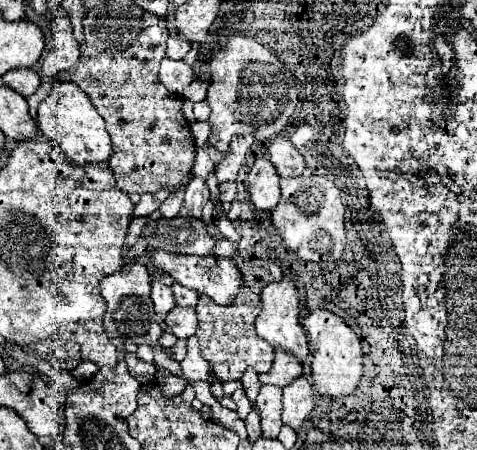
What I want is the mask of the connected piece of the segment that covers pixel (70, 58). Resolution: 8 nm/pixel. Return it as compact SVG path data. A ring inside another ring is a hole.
M62 6L56 10L52 32L54 32L54 46L44 62L44 74L48 78L54 78L58 72L70 70L80 58L78 42L72 34L72 24L68 20L68 12Z

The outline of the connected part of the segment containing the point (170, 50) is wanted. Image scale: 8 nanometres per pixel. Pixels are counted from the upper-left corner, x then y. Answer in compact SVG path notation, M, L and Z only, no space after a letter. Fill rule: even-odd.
M174 36L168 38L168 48L166 48L166 56L168 56L168 58L172 58L172 60L182 60L188 50L190 50L190 42L180 40L180 38L174 38Z

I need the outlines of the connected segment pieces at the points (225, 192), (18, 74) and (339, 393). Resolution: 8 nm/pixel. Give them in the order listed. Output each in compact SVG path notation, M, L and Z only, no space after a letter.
M224 182L220 188L220 202L232 202L236 196L236 182Z
M20 68L20 70L10 70L2 76L4 86L16 90L20 96L28 98L36 92L38 84L40 84L40 76L32 70L32 68Z
M310 310L304 318L304 332L308 336L310 370L316 390L330 398L344 398L354 394L362 376L362 346L352 328L328 310Z

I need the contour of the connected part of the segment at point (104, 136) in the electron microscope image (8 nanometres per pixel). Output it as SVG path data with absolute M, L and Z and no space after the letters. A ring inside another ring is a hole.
M60 82L50 90L50 94L38 106L38 128L50 140L58 142L72 162L106 162L112 154L104 118L96 112L86 92L76 84Z

